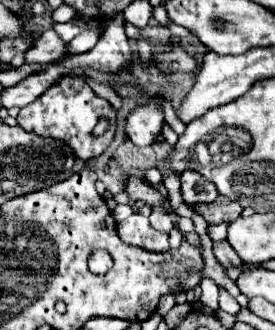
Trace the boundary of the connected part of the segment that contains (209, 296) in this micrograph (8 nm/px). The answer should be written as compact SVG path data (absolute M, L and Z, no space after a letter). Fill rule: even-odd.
M209 278L202 279L200 289L202 291L200 297L201 302L205 306L217 310L219 308L219 290L215 283Z

